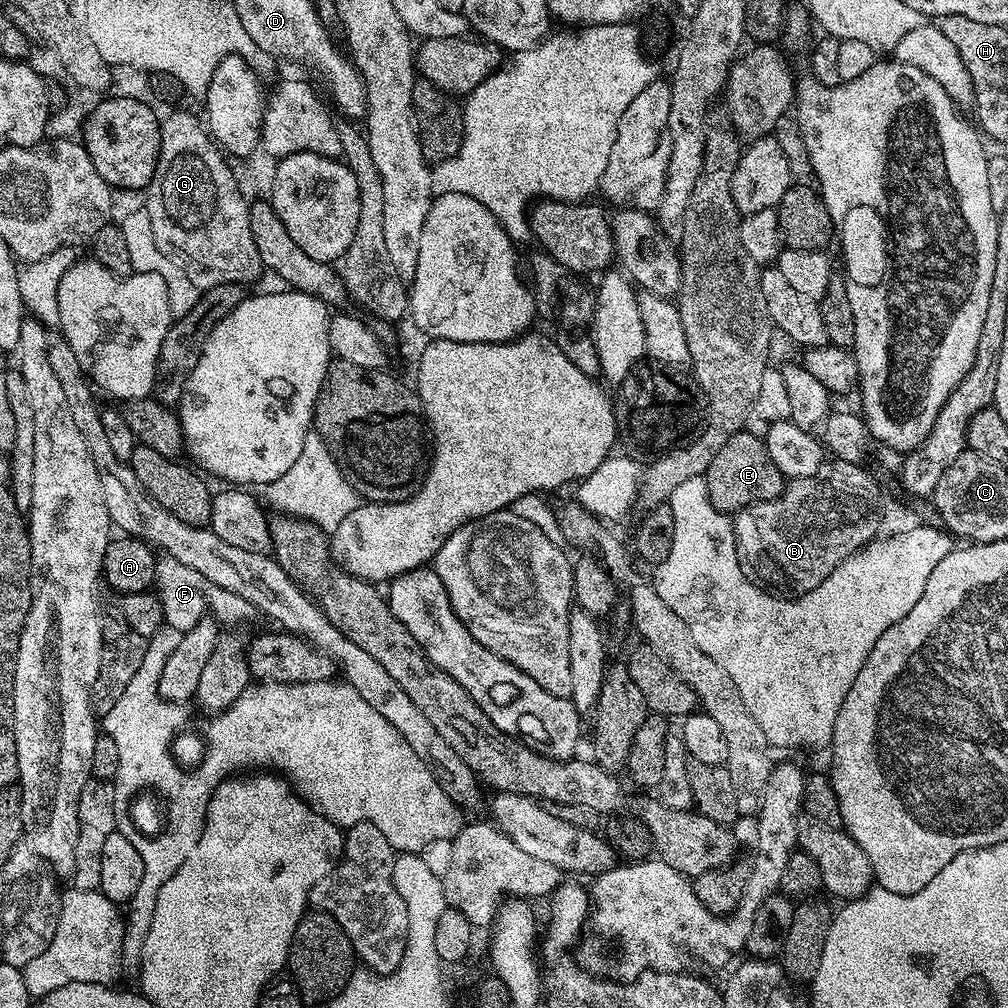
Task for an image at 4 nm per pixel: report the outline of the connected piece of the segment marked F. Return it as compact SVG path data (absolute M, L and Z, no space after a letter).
M165 554L156 561L154 592L160 598L160 605L164 611L164 624L181 634L198 626L198 622L212 612L216 612L212 614L221 625L240 624L247 618L248 612L250 613L249 604L241 596L214 586L202 574L198 574L198 570L192 570L190 566L184 566L182 562Z

